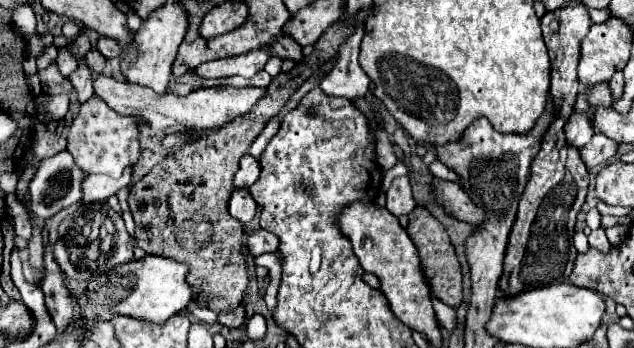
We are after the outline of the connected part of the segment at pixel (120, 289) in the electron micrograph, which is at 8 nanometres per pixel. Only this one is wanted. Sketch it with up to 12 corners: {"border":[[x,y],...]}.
{"border":[[146,255],[92,279],[84,325],[186,309],[186,263]]}

